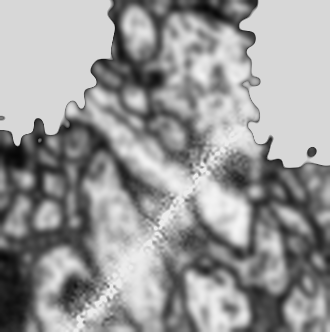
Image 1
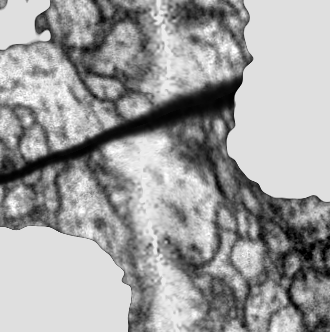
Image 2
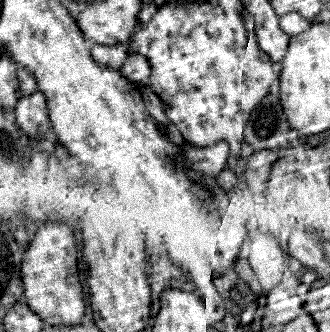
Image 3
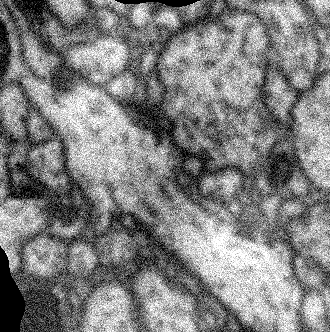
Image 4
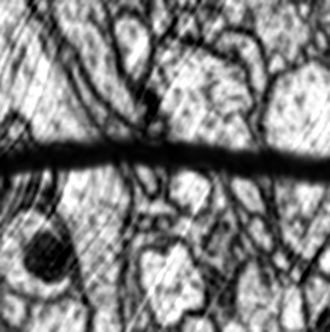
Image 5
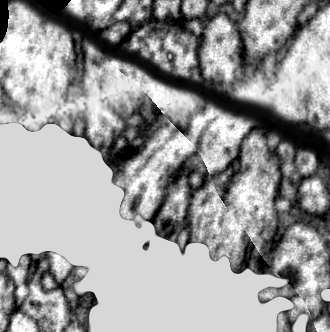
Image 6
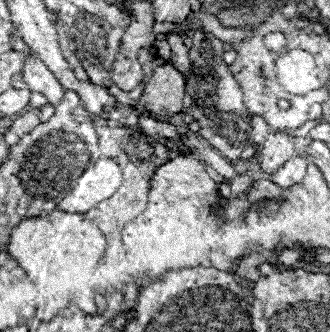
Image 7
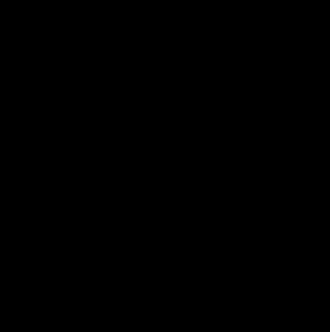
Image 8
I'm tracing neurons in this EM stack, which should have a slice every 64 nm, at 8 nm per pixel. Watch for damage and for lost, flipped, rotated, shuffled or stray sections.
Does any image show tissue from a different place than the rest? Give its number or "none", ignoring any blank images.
7

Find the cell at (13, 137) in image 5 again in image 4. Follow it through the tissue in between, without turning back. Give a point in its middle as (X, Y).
(38, 128)

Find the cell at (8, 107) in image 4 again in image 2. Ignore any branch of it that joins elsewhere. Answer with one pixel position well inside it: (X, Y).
(6, 127)

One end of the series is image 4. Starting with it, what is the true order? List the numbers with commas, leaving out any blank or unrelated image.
4, 3, 2, 6, 1, 5

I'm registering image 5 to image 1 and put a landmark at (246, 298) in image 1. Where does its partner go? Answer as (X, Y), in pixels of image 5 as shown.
(202, 280)

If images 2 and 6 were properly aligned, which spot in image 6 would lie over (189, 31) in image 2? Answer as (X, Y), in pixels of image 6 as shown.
(156, 38)

